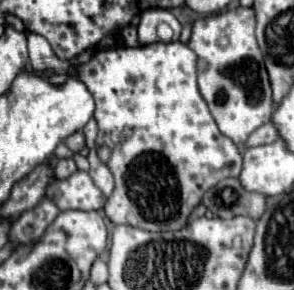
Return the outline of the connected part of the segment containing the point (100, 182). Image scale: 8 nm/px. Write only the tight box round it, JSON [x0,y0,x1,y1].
[87,150,113,196]

